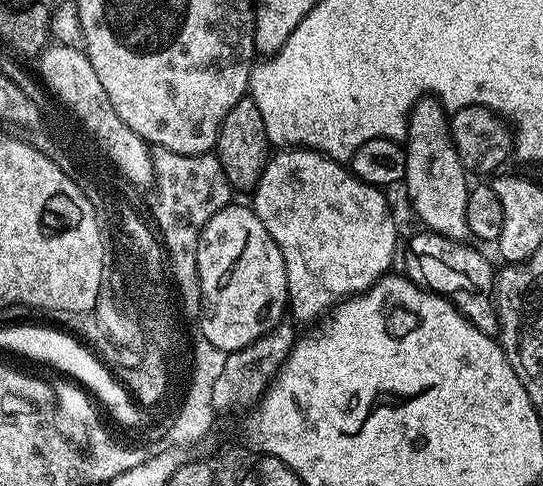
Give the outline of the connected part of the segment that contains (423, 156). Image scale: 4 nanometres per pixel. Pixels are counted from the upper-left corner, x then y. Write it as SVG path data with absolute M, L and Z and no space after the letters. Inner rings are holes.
M431 96L419 98L408 111L404 176L406 187L408 186L408 198L412 201L412 210L428 225L425 227L431 233L457 240L469 237L466 222L469 175L464 163L460 161L456 143L452 141L449 115L440 101Z

